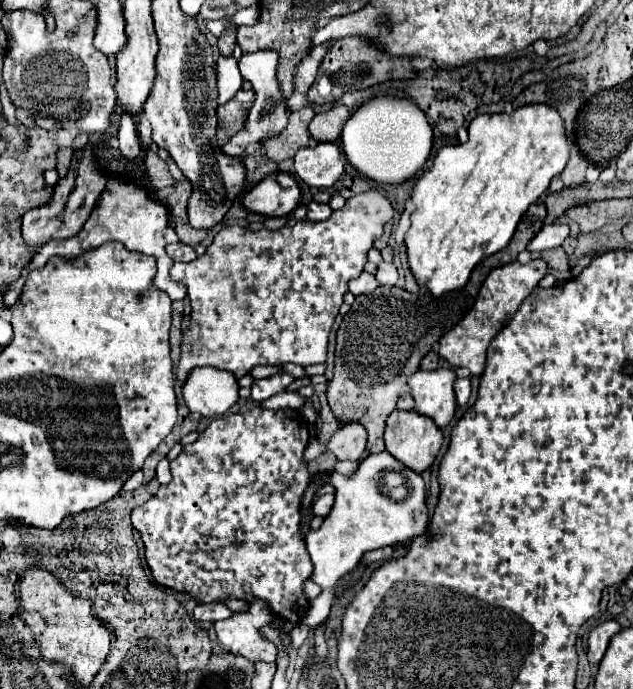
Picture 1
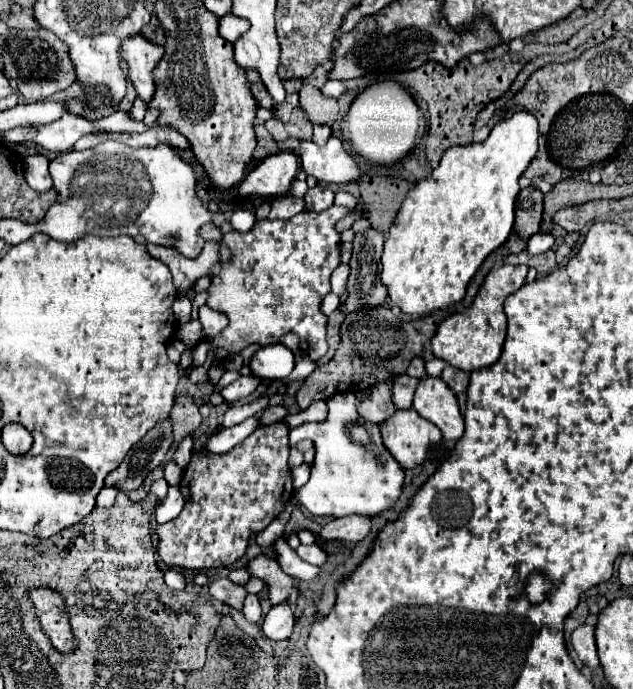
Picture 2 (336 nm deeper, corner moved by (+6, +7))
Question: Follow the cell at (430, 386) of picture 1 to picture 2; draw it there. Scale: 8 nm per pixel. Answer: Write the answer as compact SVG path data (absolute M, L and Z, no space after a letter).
M437 376L419 382L413 408L427 420L431 420L445 440L459 440L463 434L463 416L453 390Z

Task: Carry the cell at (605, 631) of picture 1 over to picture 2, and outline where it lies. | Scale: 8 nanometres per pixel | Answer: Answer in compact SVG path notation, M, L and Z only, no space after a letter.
M581 624L573 634L571 634L571 642L573 648L579 656L579 660L595 670L599 666L599 658L597 658L597 646L595 646L595 626L591 624Z

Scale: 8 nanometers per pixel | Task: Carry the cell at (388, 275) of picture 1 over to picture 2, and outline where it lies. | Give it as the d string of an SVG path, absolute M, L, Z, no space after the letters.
M379 230L355 236L353 256L349 262L351 276L347 282L345 312L387 302L387 288L381 284L381 252L383 234Z

